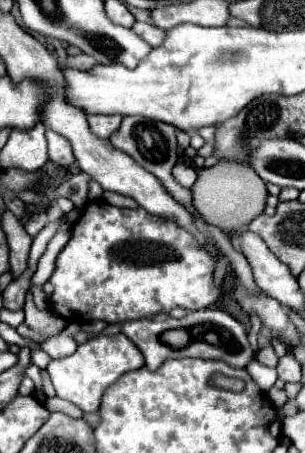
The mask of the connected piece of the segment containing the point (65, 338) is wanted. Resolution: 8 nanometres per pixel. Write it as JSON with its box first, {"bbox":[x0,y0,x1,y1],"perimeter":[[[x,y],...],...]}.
{"bbox":[39,324,79,358],"perimeter":[[[69,324],[61,334],[51,336],[47,342],[39,344],[39,348],[45,350],[51,358],[63,358],[63,356],[69,356],[69,354],[73,354],[75,348],[77,348],[75,340],[71,338],[73,332],[79,332],[79,324]]]}

